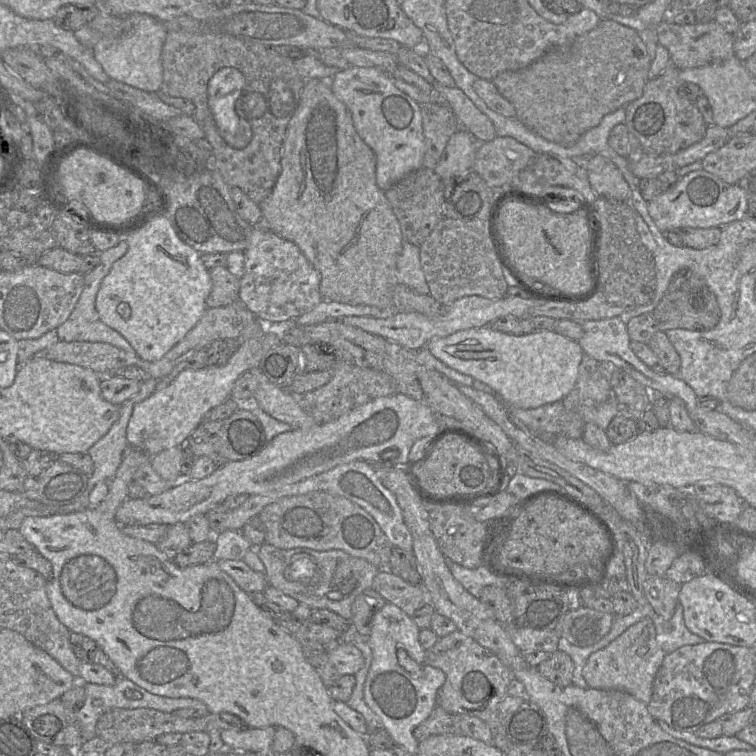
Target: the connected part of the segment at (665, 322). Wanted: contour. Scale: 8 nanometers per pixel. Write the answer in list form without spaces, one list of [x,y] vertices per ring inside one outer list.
[[[689,268],[679,269],[673,274],[666,292],[652,314],[657,322],[657,329],[661,331],[669,329],[706,331],[714,328],[721,318],[715,295],[704,279]]]

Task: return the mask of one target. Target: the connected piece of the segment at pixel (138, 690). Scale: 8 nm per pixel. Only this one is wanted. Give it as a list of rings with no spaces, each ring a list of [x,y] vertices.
[[[118,678],[117,682],[112,686],[93,683],[83,684],[85,687],[86,698],[83,706],[76,713],[76,716],[80,723],[81,734],[84,742],[96,736],[96,724],[99,717],[105,712],[115,708],[130,710],[139,708],[150,708],[171,714],[175,714],[175,711],[177,711],[178,709],[190,708],[195,710],[196,714],[199,715],[199,717],[204,717],[210,713],[207,706],[197,699],[169,698],[158,696],[146,691],[145,689],[141,688],[140,686],[136,685],[126,678]]]

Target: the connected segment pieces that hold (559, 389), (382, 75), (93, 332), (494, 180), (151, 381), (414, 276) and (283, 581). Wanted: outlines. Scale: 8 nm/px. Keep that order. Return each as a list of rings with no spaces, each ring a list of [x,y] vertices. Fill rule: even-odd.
[[[488,326],[459,330],[446,337],[434,337],[427,344],[429,351],[444,364],[489,385],[505,404],[516,408],[536,408],[565,398],[574,388],[583,357],[578,341],[554,330],[534,330],[515,336]]]
[[[353,67],[337,72],[329,84],[334,95],[350,111],[358,135],[376,155],[376,183],[381,190],[388,190],[409,173],[423,167],[425,141],[420,104],[399,90],[390,74],[378,68]]]
[[[120,240],[114,247],[100,252],[99,264],[93,270],[84,275],[84,288],[75,305],[75,308],[68,319],[56,328],[60,341],[103,342],[116,346],[117,348],[120,348],[128,353],[135,352],[130,343],[119,332],[109,327],[101,320],[95,306],[96,296],[103,278],[108,274],[113,263],[121,258],[127,250],[127,241]]]
[[[496,136],[491,141],[479,142],[472,170],[493,189],[508,187],[535,154],[512,137]]]
[[[149,378],[143,381],[141,383],[141,388],[139,392],[133,397],[131,397],[130,399],[128,399],[127,401],[125,401],[123,404],[121,404],[119,418],[113,423],[109,431],[102,438],[100,438],[92,447],[90,447],[89,450],[87,451],[87,453],[91,456],[94,462],[94,470],[88,479],[86,489],[75,502],[64,505],[64,506],[60,506],[59,508],[57,508],[55,514],[68,514],[68,513],[72,513],[75,511],[88,508],[89,507],[89,495],[91,491],[93,490],[93,488],[95,487],[95,485],[98,482],[103,482],[105,480],[112,479],[115,476],[117,469],[119,468],[122,462],[123,452],[128,446],[126,432],[127,432],[127,426],[128,426],[130,417],[133,412],[133,408],[135,404],[145,400],[153,392],[157,390],[157,383],[158,383],[158,380],[154,378]]]
[[[404,240],[402,250],[397,258],[396,276],[398,283],[419,294],[429,294],[430,290],[426,282],[421,263],[418,246]]]
[[[267,543],[255,548],[264,564],[269,585],[311,609],[328,609],[349,621],[354,600],[364,590],[372,587],[373,579],[379,572],[376,566],[366,560],[353,557],[342,550],[279,549]]]

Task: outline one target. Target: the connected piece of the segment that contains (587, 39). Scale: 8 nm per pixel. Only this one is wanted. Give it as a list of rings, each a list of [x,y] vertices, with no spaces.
[[[602,18],[595,28],[571,43],[548,50],[522,69],[501,72],[491,81],[513,104],[516,118],[527,128],[548,141],[570,147],[605,115],[642,96],[650,65],[637,31]]]

